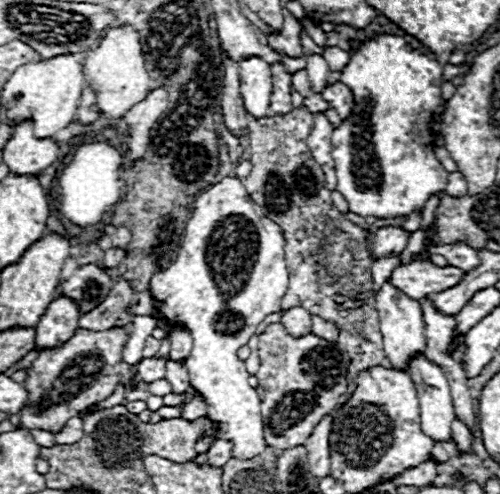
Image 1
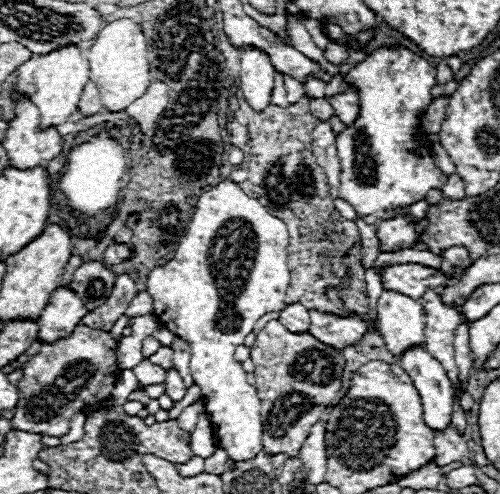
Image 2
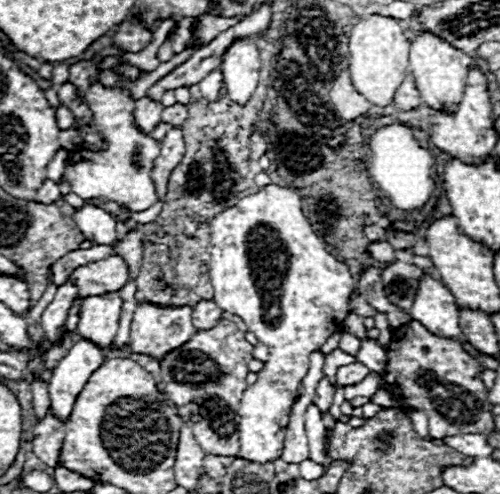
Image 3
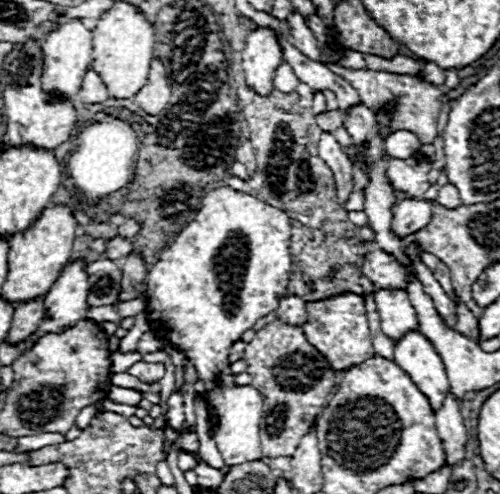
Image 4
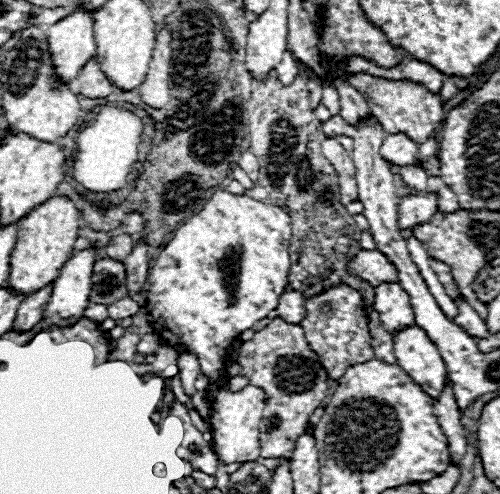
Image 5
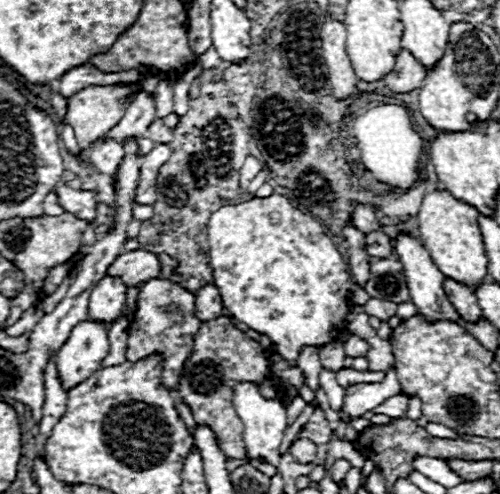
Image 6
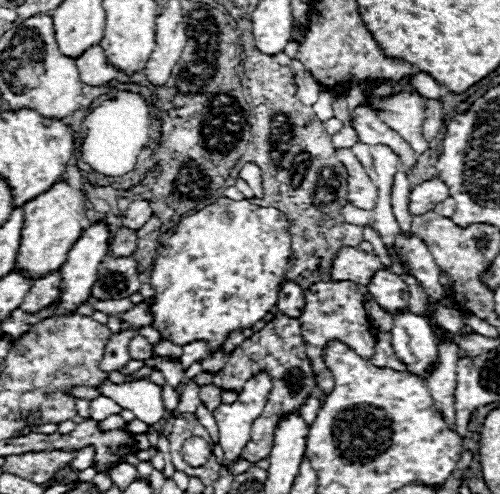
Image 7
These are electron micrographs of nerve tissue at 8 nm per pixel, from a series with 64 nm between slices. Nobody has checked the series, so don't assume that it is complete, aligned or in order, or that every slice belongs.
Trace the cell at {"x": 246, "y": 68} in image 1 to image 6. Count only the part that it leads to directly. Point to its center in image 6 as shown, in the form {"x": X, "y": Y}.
{"x": 229, "y": 26}

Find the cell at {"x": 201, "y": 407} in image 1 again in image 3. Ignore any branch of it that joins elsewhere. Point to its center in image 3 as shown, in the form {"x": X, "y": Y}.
{"x": 314, "y": 429}

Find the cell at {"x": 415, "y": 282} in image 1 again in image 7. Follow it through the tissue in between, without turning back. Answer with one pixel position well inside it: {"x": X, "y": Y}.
{"x": 350, "y": 265}

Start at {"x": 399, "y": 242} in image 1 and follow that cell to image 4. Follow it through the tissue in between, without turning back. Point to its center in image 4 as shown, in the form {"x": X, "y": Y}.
{"x": 410, "y": 216}

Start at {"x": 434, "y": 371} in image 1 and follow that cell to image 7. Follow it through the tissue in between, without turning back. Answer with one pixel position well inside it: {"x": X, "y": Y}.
{"x": 413, "y": 339}

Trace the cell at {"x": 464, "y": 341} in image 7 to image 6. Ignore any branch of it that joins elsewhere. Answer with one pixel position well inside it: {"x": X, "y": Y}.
{"x": 20, "y": 345}

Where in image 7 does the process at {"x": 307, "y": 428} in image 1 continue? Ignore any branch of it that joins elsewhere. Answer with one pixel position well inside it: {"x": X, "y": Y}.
{"x": 280, "y": 349}

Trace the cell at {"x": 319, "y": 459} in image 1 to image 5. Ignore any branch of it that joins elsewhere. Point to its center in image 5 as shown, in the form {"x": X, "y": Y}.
{"x": 306, "y": 460}

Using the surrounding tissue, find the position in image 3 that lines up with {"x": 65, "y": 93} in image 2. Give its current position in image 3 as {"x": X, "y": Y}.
{"x": 434, "y": 93}

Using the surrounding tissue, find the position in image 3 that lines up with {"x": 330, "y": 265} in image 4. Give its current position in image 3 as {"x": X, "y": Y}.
{"x": 169, "y": 265}

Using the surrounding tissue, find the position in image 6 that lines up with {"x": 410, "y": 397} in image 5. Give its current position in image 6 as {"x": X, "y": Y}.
{"x": 89, "y": 397}

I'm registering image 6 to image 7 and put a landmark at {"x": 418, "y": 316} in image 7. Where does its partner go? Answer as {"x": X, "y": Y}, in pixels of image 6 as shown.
{"x": 81, "y": 316}

